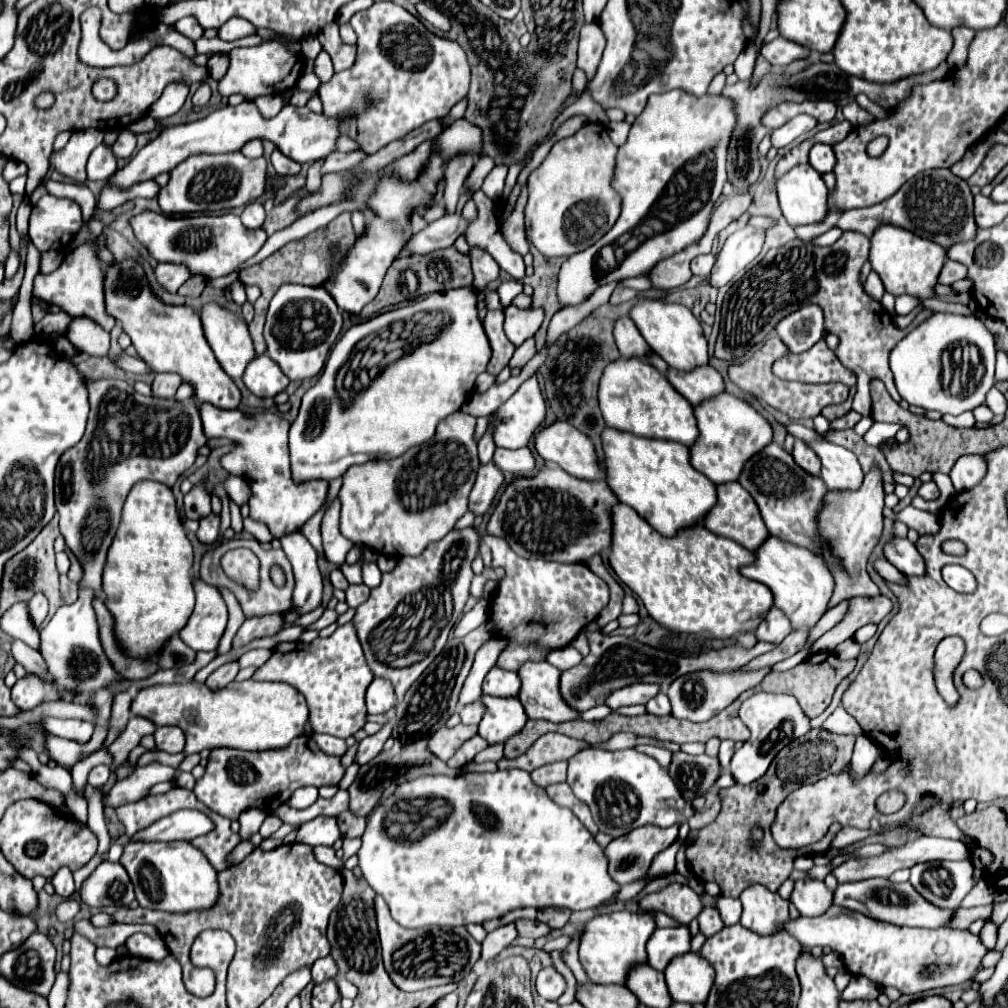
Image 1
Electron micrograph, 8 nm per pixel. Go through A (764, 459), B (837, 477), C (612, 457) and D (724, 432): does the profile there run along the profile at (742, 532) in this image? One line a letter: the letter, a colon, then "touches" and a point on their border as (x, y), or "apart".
A: touches (755, 503)
B: apart
C: touches (712, 507)
D: touches (726, 481)

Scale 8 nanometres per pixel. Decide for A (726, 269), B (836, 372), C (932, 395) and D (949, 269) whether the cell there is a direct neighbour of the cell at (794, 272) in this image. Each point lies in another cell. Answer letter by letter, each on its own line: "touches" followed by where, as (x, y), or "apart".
A: touches (741, 273)
B: touches (846, 367)
C: touches (891, 370)
D: apart

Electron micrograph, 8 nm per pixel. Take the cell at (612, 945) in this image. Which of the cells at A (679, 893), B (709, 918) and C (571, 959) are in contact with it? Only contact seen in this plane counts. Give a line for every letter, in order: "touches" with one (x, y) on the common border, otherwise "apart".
A: touches (646, 910)
B: apart
C: touches (580, 961)

